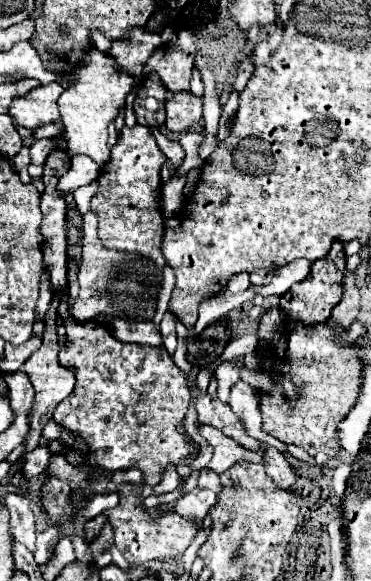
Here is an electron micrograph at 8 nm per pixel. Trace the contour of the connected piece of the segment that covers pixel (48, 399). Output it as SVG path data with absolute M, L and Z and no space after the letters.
M64 288L56 290L52 302L50 302L50 308L46 310L46 316L44 316L44 336L42 336L42 346L40 350L36 350L28 360L26 364L22 366L22 372L28 374L32 386L34 386L34 404L32 404L32 410L28 414L28 424L30 424L30 432L28 436L24 438L24 446L26 446L26 452L32 452L36 446L38 446L38 440L42 436L42 428L46 426L46 422L52 418L52 412L54 408L66 398L72 394L74 390L74 384L76 384L76 378L70 370L66 370L64 366L60 366L58 362L58 350L60 350L60 344L58 344L58 334L56 334L56 318L58 318L58 306L60 306L60 298L64 294Z

